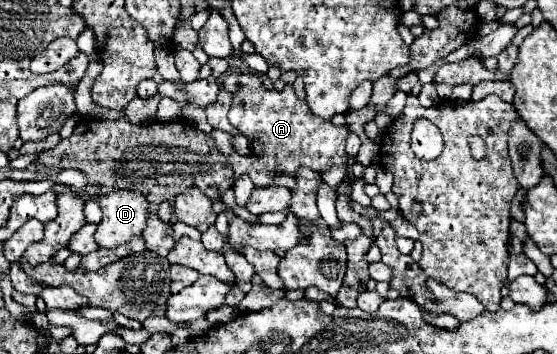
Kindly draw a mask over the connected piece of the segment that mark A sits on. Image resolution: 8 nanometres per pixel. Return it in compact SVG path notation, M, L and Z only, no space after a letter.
M239 73L237 93L233 93L233 105L229 121L241 135L249 139L249 155L239 155L233 147L233 135L211 131L217 149L227 157L233 169L233 179L249 175L257 187L269 187L279 175L295 177L301 167L309 167L317 173L329 169L347 169L345 139L349 125L333 125L311 113L311 109L295 95L293 85L285 85L283 91L265 89L259 73Z

